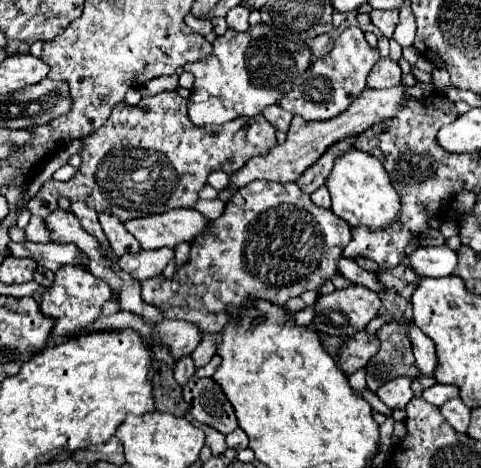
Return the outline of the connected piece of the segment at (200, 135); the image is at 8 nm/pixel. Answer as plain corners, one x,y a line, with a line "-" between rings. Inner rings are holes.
165,91
165,93
157,93
153,97
145,97
135,107
129,107
125,101
121,101
111,111
111,117
107,119
103,129
97,129
91,137
83,139
85,147
79,153
83,161
81,161
77,175
69,181
49,179
47,183
43,183
39,193
33,199
29,199
27,209
31,211
31,215
45,219
47,215
51,215
57,209
59,197
67,197
69,201
83,201
85,205
89,205
89,209
93,209
97,213
109,211
119,221
127,223
129,219
143,217
143,215
165,213
165,211
171,211
177,207
193,207
199,201
199,191
207,185
207,175
211,171
225,171
227,175
231,175
231,173
239,171
243,165
247,165
249,159
267,155
277,145
277,139
275,139
277,129
263,115
237,117
235,121
227,121
223,125
199,127
199,125
191,123
187,109
189,109
189,99
181,97
177,91
-
125,145
127,145
129,157
125,157
-
139,169
141,169
141,173
147,171
147,177
135,177
135,173
-
117,177
125,177
121,185
117,183
119,181

